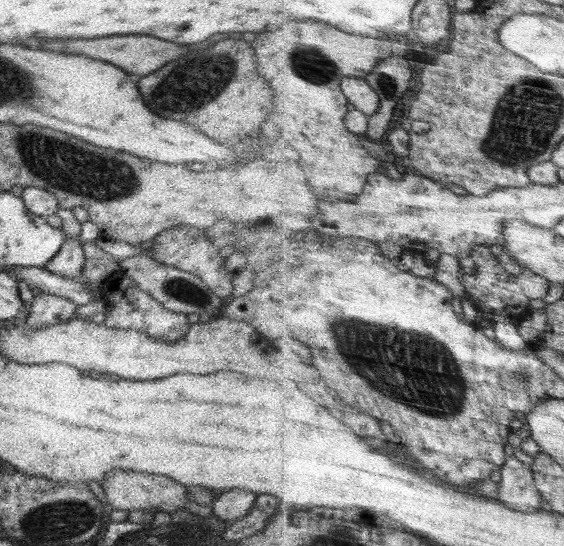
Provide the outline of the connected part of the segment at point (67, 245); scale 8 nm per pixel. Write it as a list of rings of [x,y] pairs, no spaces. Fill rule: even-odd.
[[[66,237],[60,251],[44,267],[53,274],[83,281],[82,266],[85,261],[79,238]]]

